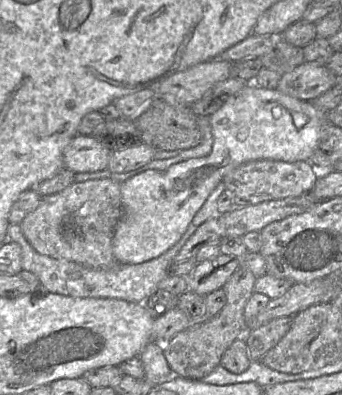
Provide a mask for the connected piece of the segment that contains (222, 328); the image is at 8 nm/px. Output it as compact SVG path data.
M240 265L222 287L226 293L226 304L215 316L192 321L187 329L176 334L163 344L163 351L173 376L199 379L220 365L225 350L238 338L245 335L244 309L254 292L256 277L247 267Z

